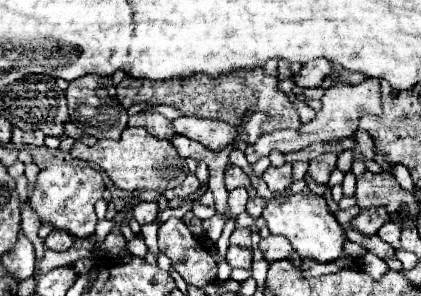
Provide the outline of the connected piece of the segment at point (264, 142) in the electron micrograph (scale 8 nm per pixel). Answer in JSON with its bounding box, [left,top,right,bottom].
[244,78,382,164]

